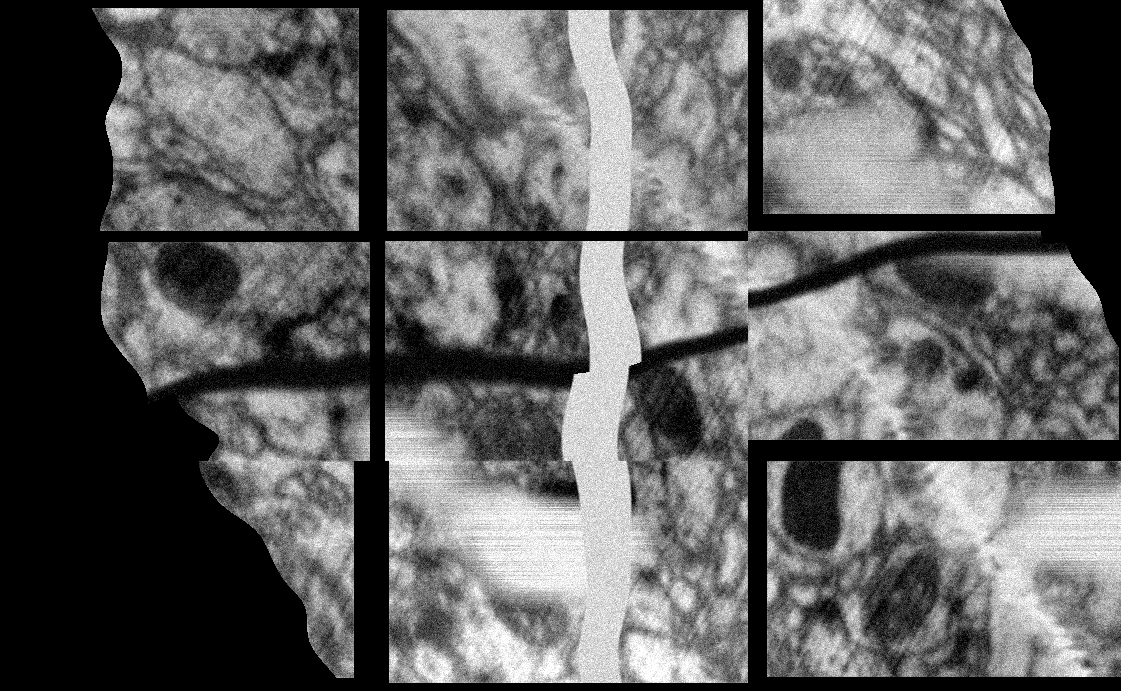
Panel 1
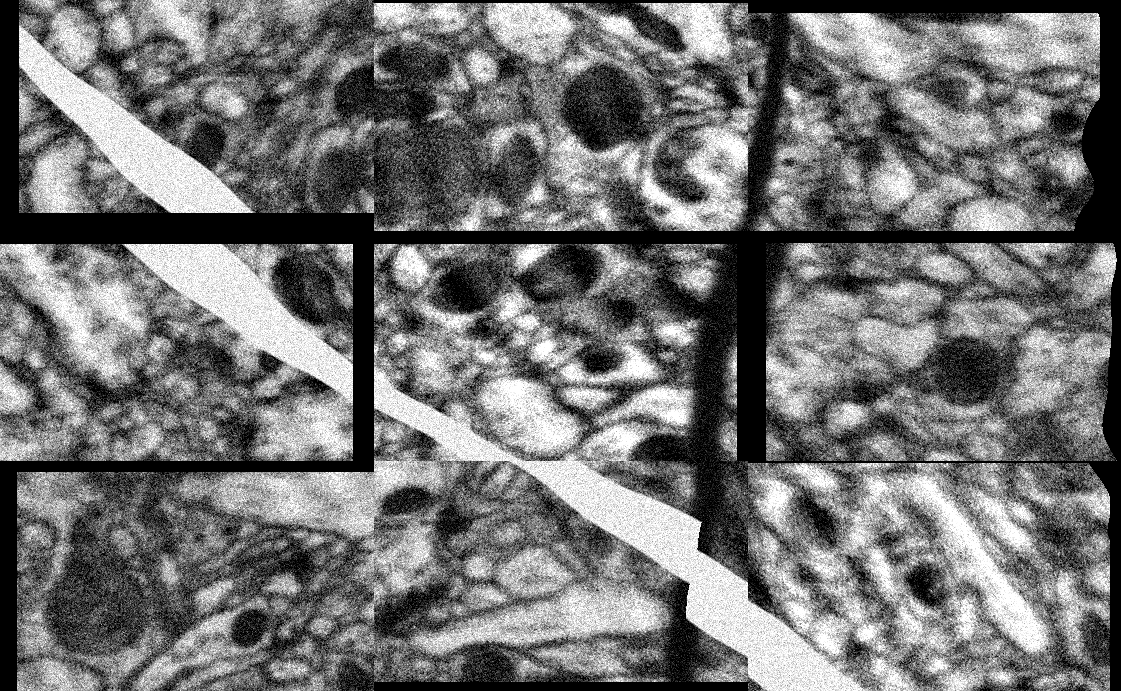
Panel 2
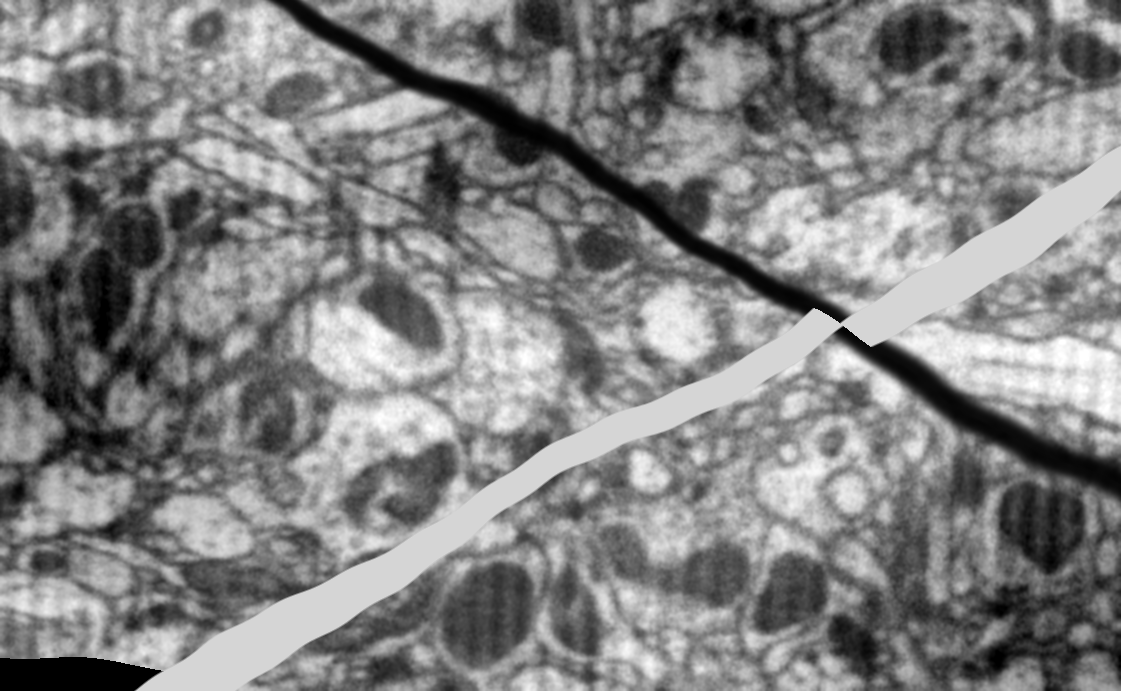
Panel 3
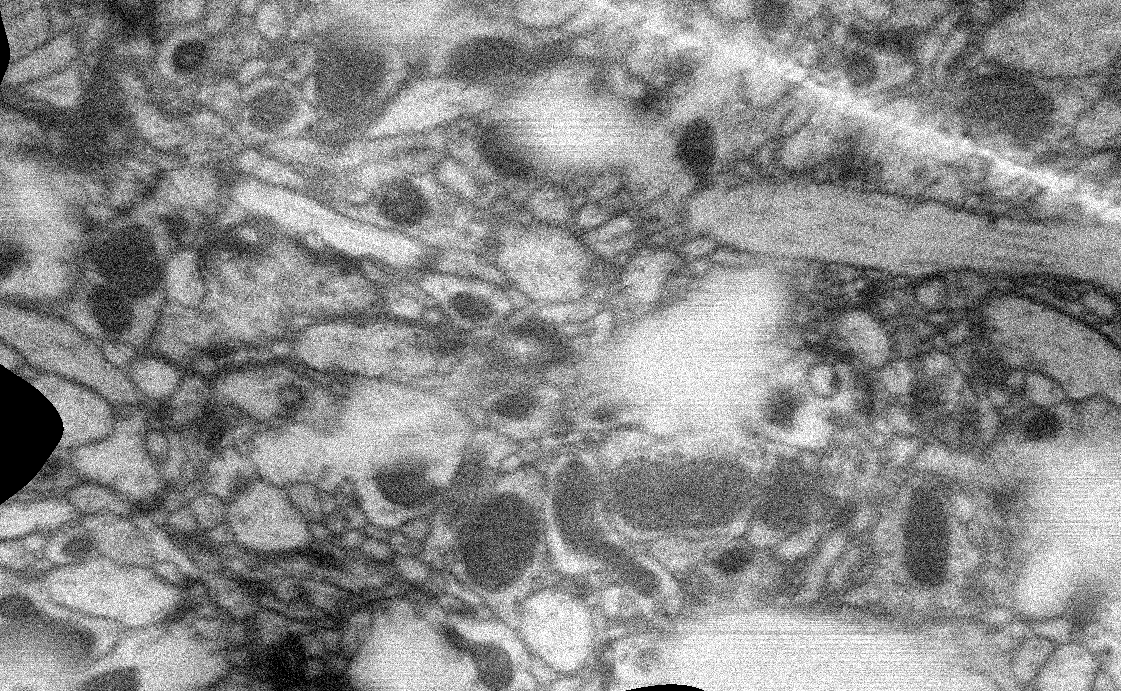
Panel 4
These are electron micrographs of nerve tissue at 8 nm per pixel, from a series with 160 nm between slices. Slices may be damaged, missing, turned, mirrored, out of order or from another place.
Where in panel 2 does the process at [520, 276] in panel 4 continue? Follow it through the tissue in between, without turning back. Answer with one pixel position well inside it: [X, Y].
[521, 412]

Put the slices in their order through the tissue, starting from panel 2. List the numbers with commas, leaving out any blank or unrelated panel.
2, 4, 3, 1

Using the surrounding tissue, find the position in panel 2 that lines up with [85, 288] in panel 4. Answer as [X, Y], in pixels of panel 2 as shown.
[1012, 345]

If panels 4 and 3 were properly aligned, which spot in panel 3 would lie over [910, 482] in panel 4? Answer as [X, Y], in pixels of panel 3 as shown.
[902, 575]

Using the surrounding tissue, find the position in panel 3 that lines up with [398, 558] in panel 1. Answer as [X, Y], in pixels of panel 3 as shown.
[548, 19]

